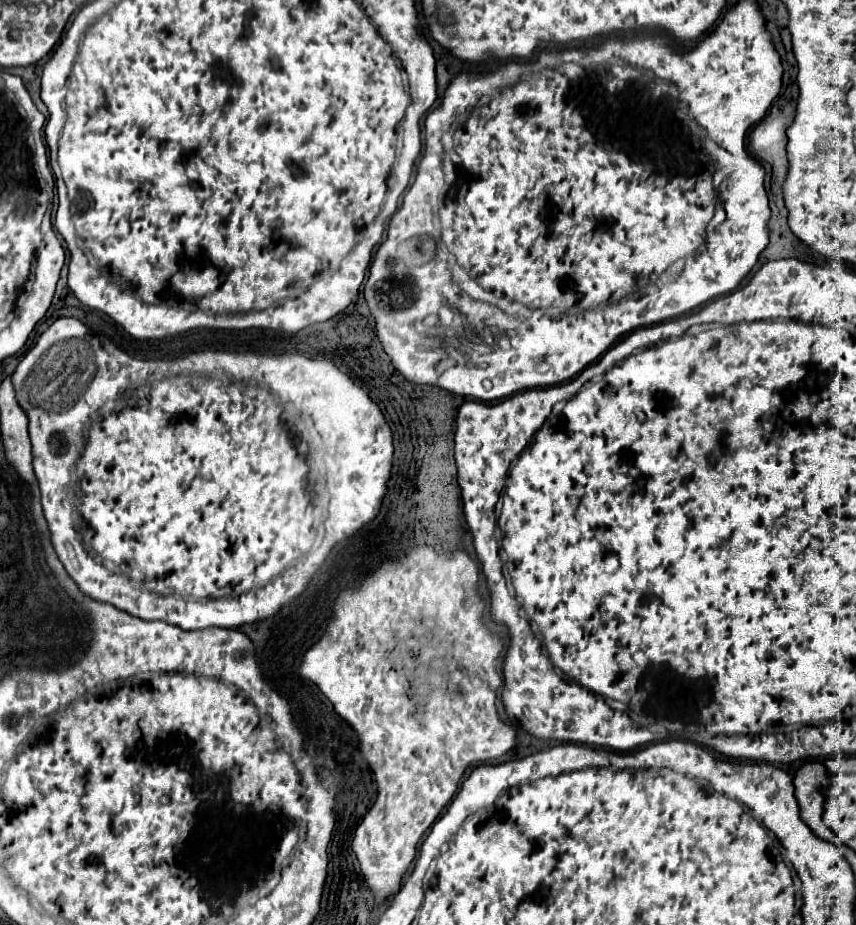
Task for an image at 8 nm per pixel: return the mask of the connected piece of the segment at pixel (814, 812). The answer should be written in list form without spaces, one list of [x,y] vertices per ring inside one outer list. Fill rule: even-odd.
[[[820,762],[804,764],[794,778],[800,818],[806,824],[810,822],[810,826],[812,826],[812,820],[808,820],[808,816],[820,818],[824,812],[826,786],[828,786],[828,770]]]

